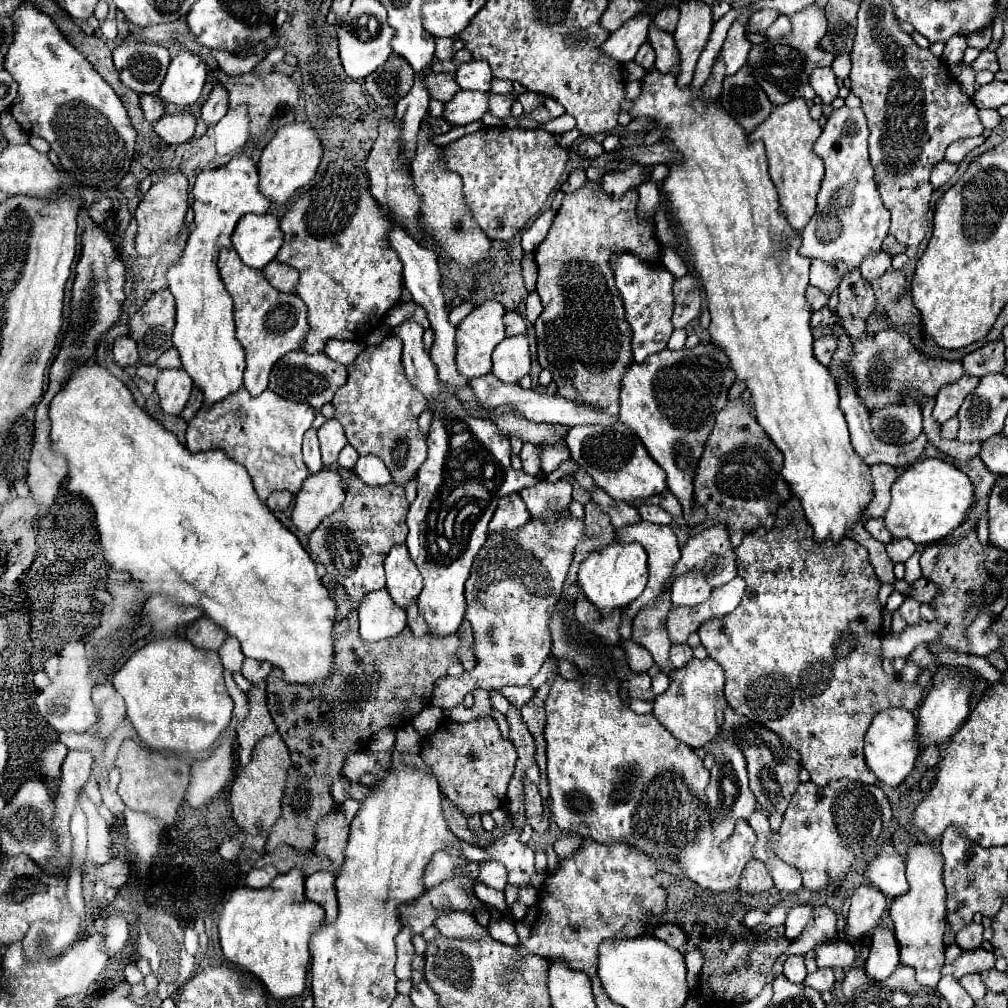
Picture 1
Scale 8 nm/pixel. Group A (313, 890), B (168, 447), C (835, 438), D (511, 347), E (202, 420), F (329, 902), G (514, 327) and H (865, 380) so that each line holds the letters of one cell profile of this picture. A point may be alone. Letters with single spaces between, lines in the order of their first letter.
A F
B
C
D
E
G
H

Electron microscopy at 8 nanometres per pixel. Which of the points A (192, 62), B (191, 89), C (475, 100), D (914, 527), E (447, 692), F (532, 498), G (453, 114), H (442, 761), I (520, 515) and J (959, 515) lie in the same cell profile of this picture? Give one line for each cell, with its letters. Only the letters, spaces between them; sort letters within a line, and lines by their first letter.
A B
C G
D J
E
F
H
I

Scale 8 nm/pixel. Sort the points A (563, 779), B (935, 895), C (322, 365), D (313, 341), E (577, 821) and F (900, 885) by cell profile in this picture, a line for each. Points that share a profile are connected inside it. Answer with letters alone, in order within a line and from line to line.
A E
B
C
D
F

